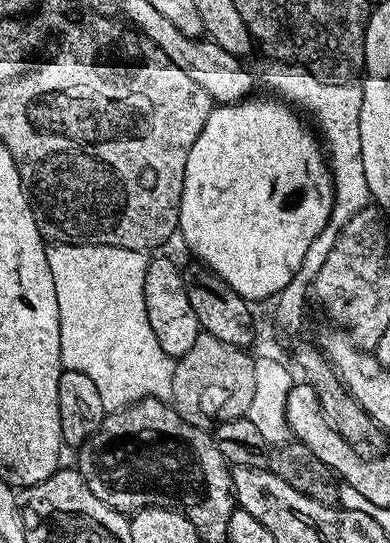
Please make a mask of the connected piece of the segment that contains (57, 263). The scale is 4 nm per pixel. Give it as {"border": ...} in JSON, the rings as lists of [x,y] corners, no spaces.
{"border":[[[52,243],[47,257],[57,290],[63,368],[89,374],[101,394],[104,413],[139,400],[170,401],[175,366],[161,350],[145,310],[148,253],[100,244]]]}

